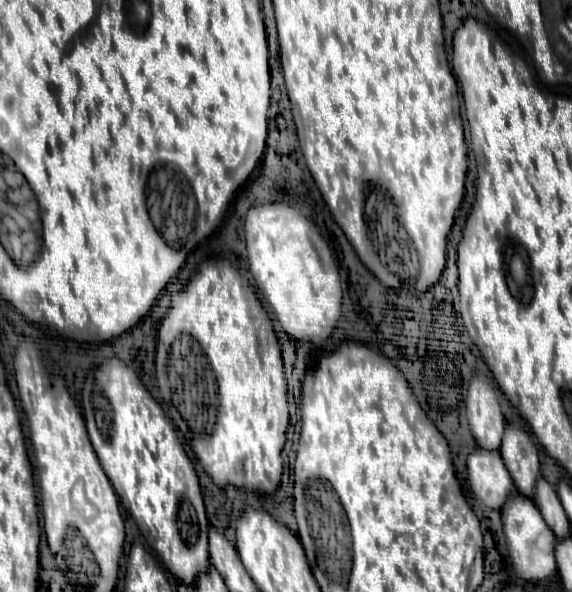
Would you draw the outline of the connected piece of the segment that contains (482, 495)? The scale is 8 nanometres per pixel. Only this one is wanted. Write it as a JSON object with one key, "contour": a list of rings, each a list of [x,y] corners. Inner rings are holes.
{"contour":[[[476,449],[468,455],[468,481],[474,497],[490,509],[500,511],[512,491],[510,473],[498,451]]]}

